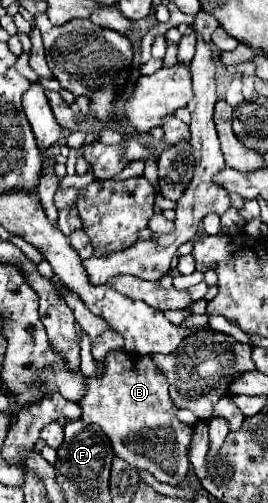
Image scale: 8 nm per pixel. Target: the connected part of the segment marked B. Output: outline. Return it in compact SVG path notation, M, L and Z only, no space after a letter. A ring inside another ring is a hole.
M111 350L105 356L105 376L89 378L89 390L79 402L83 408L81 420L97 424L107 434L115 456L135 466L149 470L161 484L179 486L189 470L189 442L193 426L177 418L177 408L169 396L167 380L153 364L151 356L135 356L123 350Z

